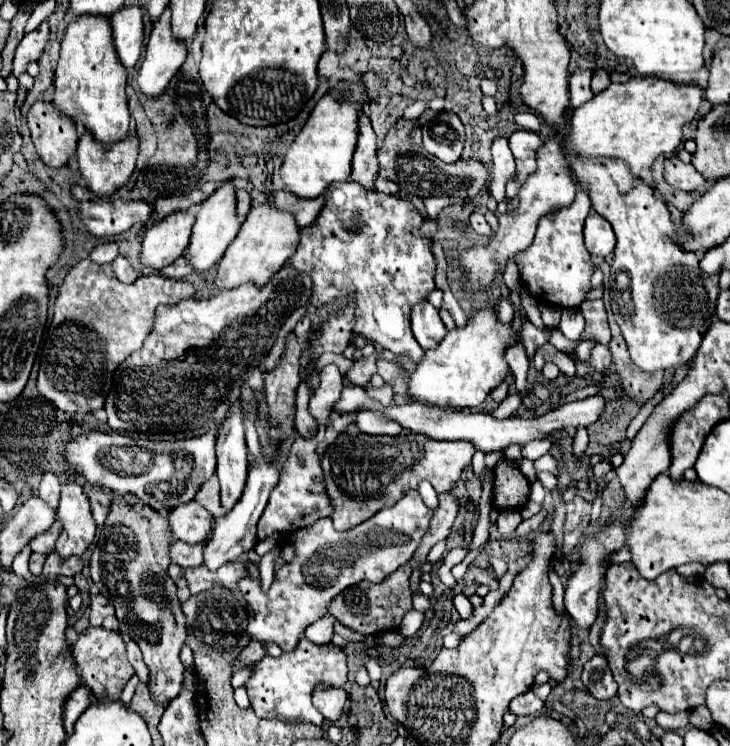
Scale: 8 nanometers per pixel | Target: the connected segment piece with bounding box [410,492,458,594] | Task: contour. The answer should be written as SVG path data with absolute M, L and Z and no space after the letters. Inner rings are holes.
M440 494L438 496L440 500L440 506L436 508L434 516L432 516L432 522L430 522L430 530L428 534L422 538L416 554L414 554L414 570L412 570L412 576L410 576L410 590L412 594L420 594L420 582L422 582L422 566L426 564L426 556L430 552L430 548L448 538L450 530L452 530L452 524L454 524L454 518L458 514L458 500L454 498L454 494Z

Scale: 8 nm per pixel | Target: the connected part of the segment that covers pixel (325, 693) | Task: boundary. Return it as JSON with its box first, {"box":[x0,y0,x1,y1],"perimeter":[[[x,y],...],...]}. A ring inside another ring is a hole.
{"box":[312,688,346,722],"perimeter":[[[322,688],[322,690],[314,692],[312,702],[326,720],[336,722],[344,710],[346,692],[342,688]]]}

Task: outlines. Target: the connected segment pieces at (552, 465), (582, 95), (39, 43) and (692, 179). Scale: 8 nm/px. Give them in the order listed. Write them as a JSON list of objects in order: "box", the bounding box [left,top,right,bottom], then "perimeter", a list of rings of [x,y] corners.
[{"box":[534,454,558,476],"perimeter":[[[544,454],[542,458],[538,458],[538,460],[534,462],[534,468],[536,468],[538,472],[548,470],[550,474],[558,476],[558,462],[556,462],[556,458],[554,458],[554,456],[550,456],[550,454]]]},{"box":[570,68,594,109],"perimeter":[[[576,68],[574,74],[570,76],[570,103],[573,109],[582,106],[594,96],[590,90],[590,78],[592,78],[592,70],[584,70],[584,68]]]},{"box":[12,22,48,78],"perimeter":[[[42,22],[34,32],[24,34],[22,42],[18,44],[12,74],[18,78],[20,74],[26,72],[30,62],[38,62],[38,58],[42,56],[46,44],[48,44],[48,22]]]},{"box":[664,156,708,192],"perimeter":[[[678,156],[666,158],[664,162],[664,178],[672,188],[692,192],[696,188],[704,188],[708,182],[694,170],[692,164],[684,164]]]}]

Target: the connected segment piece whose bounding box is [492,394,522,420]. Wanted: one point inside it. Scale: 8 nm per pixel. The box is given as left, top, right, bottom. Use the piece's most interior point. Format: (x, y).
(511, 404)

